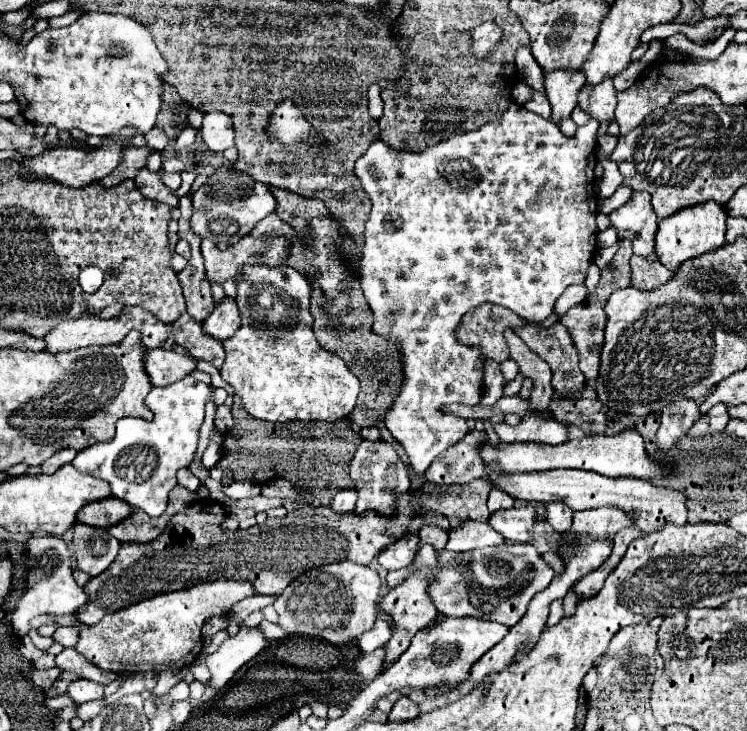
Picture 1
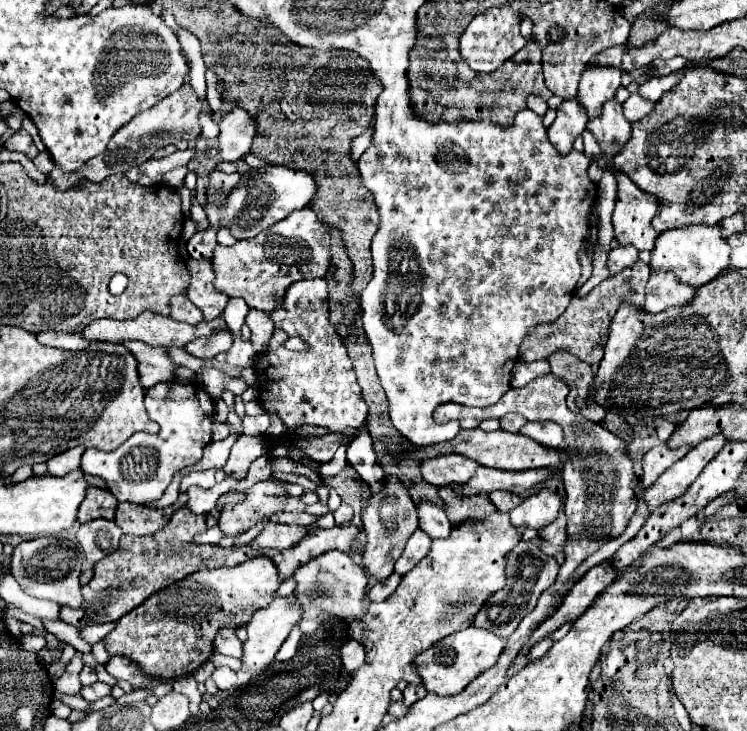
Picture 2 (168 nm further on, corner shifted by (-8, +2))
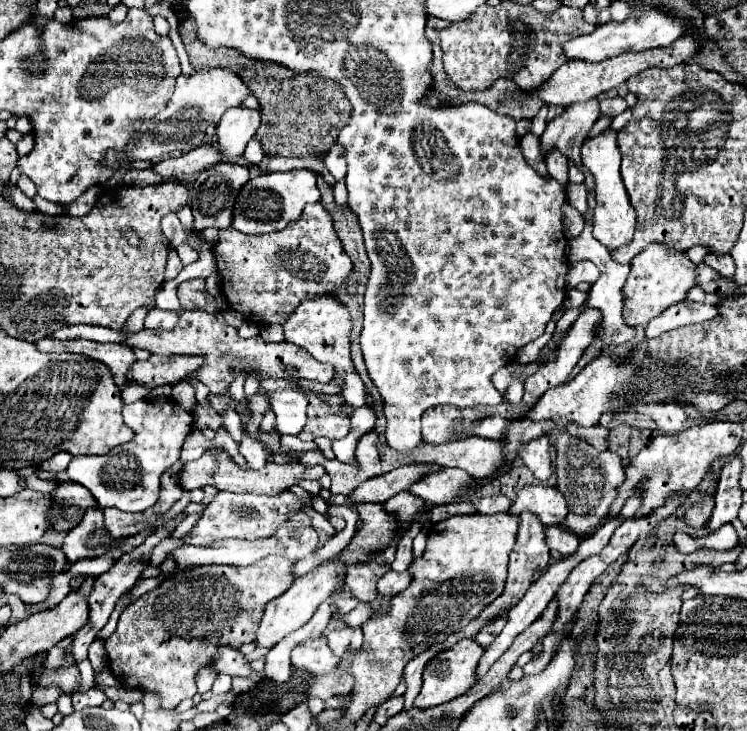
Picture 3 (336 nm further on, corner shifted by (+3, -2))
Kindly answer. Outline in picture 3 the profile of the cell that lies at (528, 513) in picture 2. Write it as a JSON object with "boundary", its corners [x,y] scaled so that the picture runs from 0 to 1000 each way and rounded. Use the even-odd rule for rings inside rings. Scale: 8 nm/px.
{"boundary":[[[703,665],[695,670],[692,684],[687,687],[681,703],[695,706],[697,700],[708,698],[711,703],[719,703],[722,714],[735,717],[751,717],[759,706],[759,689],[746,668],[735,665]]]}

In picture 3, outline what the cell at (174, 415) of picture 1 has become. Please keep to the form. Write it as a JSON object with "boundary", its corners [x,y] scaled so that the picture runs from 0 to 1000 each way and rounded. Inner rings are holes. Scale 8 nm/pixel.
{"boundary":[[[186,547],[178,553],[170,553],[165,558],[165,575],[173,585],[181,588],[181,599],[170,607],[154,610],[146,621],[141,624],[108,624],[108,627],[98,627],[95,635],[90,637],[90,654],[114,665],[130,684],[130,689],[135,695],[157,695],[165,700],[191,700],[199,692],[205,692],[213,681],[213,654],[216,648],[232,637],[240,624],[242,624],[242,610],[248,605],[248,599],[256,594],[258,588],[258,566],[245,561],[240,555],[240,550],[234,547]]]}

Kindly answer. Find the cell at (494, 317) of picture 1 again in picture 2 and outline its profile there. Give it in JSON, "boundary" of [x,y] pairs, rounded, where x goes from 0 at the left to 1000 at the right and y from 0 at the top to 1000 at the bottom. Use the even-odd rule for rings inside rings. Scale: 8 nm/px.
{"boundary":[[[854,356],[849,364],[835,367],[825,378],[803,386],[790,402],[779,408],[768,405],[758,427],[742,443],[720,446],[712,457],[707,457],[707,462],[696,473],[696,490],[704,495],[712,495],[712,492],[736,490],[747,479],[758,479],[760,484],[768,484],[771,490],[787,495],[790,501],[801,501],[811,473],[817,440],[827,427],[830,416],[835,410],[854,410],[854,421],[862,421],[862,391],[867,386],[867,378],[870,378],[867,361]]]}

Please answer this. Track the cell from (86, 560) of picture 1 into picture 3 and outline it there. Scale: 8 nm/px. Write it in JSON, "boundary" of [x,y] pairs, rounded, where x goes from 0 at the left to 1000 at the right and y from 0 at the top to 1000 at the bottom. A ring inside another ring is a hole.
{"boundary":[[[133,695],[116,698],[108,717],[90,728],[84,741],[84,755],[92,769],[103,769],[108,763],[127,763],[146,752],[149,733],[138,717],[138,700]]]}

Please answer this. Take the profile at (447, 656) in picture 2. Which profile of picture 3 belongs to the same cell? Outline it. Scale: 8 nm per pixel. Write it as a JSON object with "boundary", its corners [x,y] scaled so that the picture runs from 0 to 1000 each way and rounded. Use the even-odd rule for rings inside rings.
{"boundary":[[[620,873],[617,878],[606,881],[606,886],[601,889],[590,889],[590,895],[580,897],[566,919],[566,941],[558,952],[558,969],[569,971],[569,969],[580,969],[588,963],[596,963],[617,949],[622,949],[628,944],[628,938],[633,938],[633,925],[636,925],[636,914],[639,906],[647,895],[647,886],[631,876],[631,873]]]}

